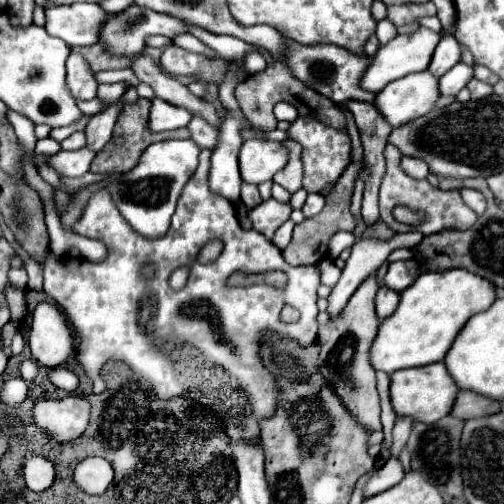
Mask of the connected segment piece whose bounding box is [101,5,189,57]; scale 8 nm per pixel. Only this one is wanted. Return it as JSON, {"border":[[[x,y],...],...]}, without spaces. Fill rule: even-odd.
{"border":[[[131,5],[127,11],[113,15],[101,31],[101,41],[109,45],[111,55],[137,55],[145,47],[145,37],[165,35],[175,39],[177,35],[189,33],[189,27],[169,15],[157,15],[143,7]]]}

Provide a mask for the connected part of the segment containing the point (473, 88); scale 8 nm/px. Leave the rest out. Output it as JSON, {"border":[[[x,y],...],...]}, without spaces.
{"border":[[[473,79],[467,89],[471,91],[471,99],[483,99],[485,95],[491,95],[493,93],[493,87],[489,83],[483,83],[483,81],[477,81]]]}

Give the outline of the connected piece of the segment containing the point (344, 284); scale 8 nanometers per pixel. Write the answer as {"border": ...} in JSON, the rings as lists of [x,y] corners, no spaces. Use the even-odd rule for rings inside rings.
{"border":[[[395,233],[391,239],[375,239],[375,237],[361,237],[351,247],[351,257],[347,259],[347,265],[341,273],[339,283],[333,287],[333,293],[329,295],[329,315],[337,315],[349,297],[355,293],[355,289],[373,275],[391,255],[391,251],[401,247],[415,247],[423,239],[421,233]]]}

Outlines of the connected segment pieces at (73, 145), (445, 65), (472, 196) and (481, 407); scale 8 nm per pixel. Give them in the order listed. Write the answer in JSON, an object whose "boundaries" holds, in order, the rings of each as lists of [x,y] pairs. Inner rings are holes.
{"boundaries":[[[[73,133],[71,137],[67,137],[63,143],[61,143],[61,147],[67,151],[67,149],[81,149],[81,147],[85,147],[85,133]]],[[[445,35],[433,53],[433,63],[429,65],[429,71],[441,77],[459,61],[461,61],[461,45],[453,35]]],[[[461,189],[461,197],[463,197],[465,205],[471,207],[477,215],[481,215],[485,211],[487,203],[485,203],[485,197],[479,191],[475,191],[475,189]]],[[[459,391],[455,407],[451,415],[457,415],[459,419],[473,419],[473,417],[485,417],[501,411],[501,401],[483,397],[475,391]]]]}

